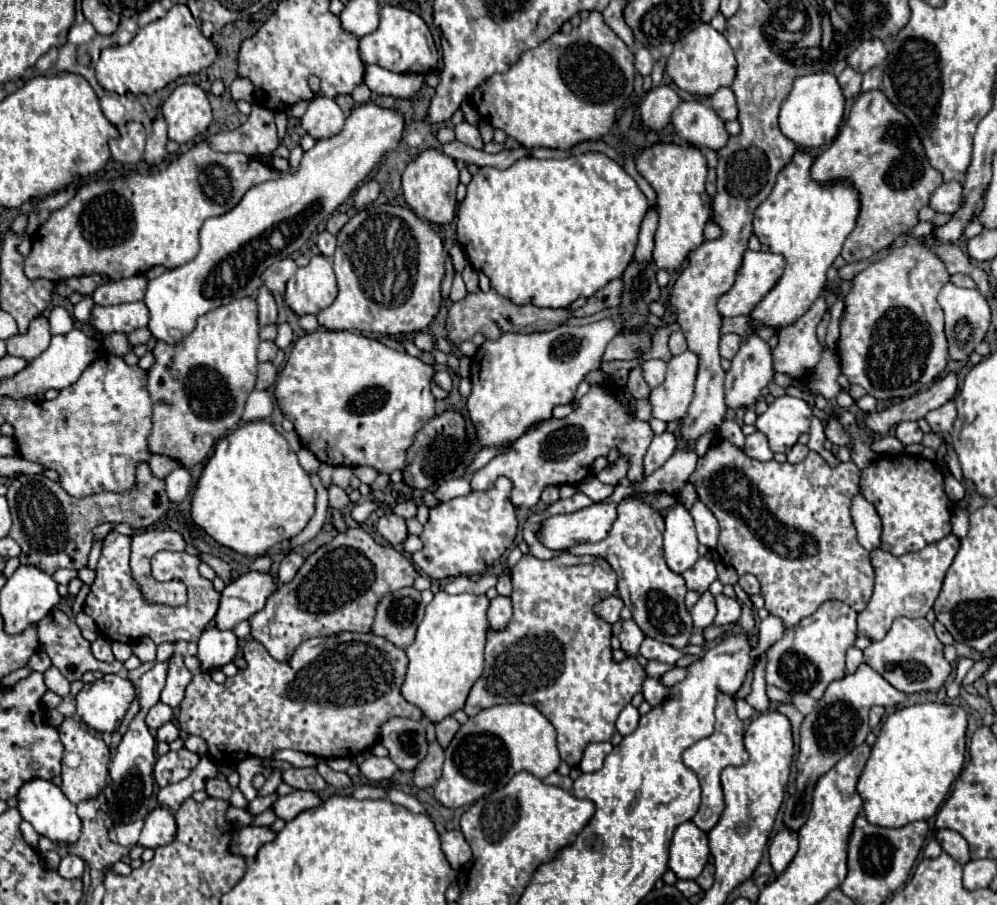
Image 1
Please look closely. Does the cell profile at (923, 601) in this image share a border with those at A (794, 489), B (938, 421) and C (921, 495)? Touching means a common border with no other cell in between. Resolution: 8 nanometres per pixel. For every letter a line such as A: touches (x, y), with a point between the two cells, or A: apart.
A: touches (873, 583)
B: apart
C: touches (913, 551)

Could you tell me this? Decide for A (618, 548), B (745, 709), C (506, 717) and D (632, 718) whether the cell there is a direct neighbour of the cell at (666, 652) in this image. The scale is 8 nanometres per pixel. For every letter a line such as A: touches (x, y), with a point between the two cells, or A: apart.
A: touches (666, 644)
B: apart
C: apart
D: apart

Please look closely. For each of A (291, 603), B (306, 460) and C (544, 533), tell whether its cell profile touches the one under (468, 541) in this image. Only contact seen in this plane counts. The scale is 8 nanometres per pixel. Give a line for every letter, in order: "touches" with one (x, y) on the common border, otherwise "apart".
A: touches (413, 564)
B: apart
C: apart

